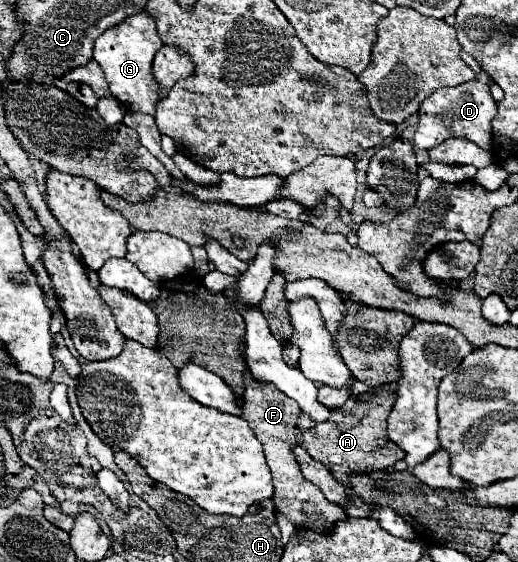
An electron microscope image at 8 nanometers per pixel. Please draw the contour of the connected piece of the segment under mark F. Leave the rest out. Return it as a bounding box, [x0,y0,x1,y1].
[241,368,347,532]

